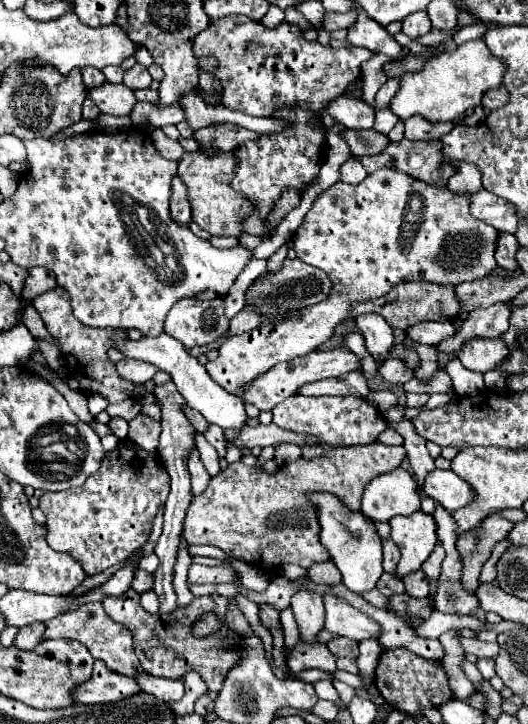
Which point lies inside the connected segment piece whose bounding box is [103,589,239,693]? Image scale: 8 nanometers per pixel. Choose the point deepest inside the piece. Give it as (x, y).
(164, 644)

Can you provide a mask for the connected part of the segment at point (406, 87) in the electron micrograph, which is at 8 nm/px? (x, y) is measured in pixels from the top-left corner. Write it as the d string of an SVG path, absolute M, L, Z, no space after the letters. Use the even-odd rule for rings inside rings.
M483 39L467 41L451 51L435 55L429 63L425 63L421 71L405 73L401 77L401 89L391 101L391 109L403 121L415 113L423 115L433 123L455 121L467 109L475 109L477 105L481 105L483 95L489 89L497 89L503 75L505 63L497 61L497 57L489 53L489 47L483 43Z

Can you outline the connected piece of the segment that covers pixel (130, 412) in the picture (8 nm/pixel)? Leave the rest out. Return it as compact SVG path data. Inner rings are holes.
M125 401L125 403L117 403L117 405L109 405L107 407L109 417L123 417L123 419L131 419L141 413L141 405L136 401Z

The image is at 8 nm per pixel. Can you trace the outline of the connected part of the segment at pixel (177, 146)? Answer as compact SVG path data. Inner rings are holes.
M155 129L155 131L151 133L151 139L153 139L153 143L157 145L157 151L159 151L163 157L167 157L167 159L179 161L181 155L185 153L185 149L181 147L181 143L169 139L161 129Z

